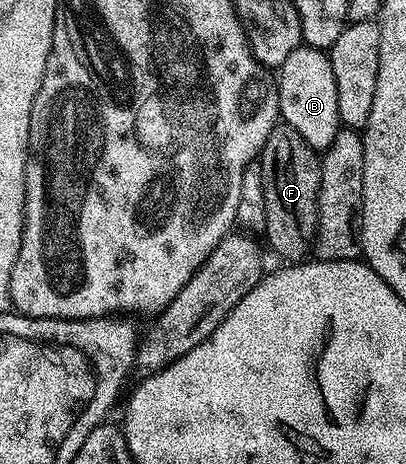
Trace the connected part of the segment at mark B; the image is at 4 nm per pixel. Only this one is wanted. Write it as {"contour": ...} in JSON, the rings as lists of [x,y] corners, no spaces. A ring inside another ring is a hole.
{"contour":[[[301,46],[277,69],[279,114],[286,127],[297,130],[310,148],[326,150],[341,131],[337,110],[337,78],[333,78],[330,55],[317,48]]]}

